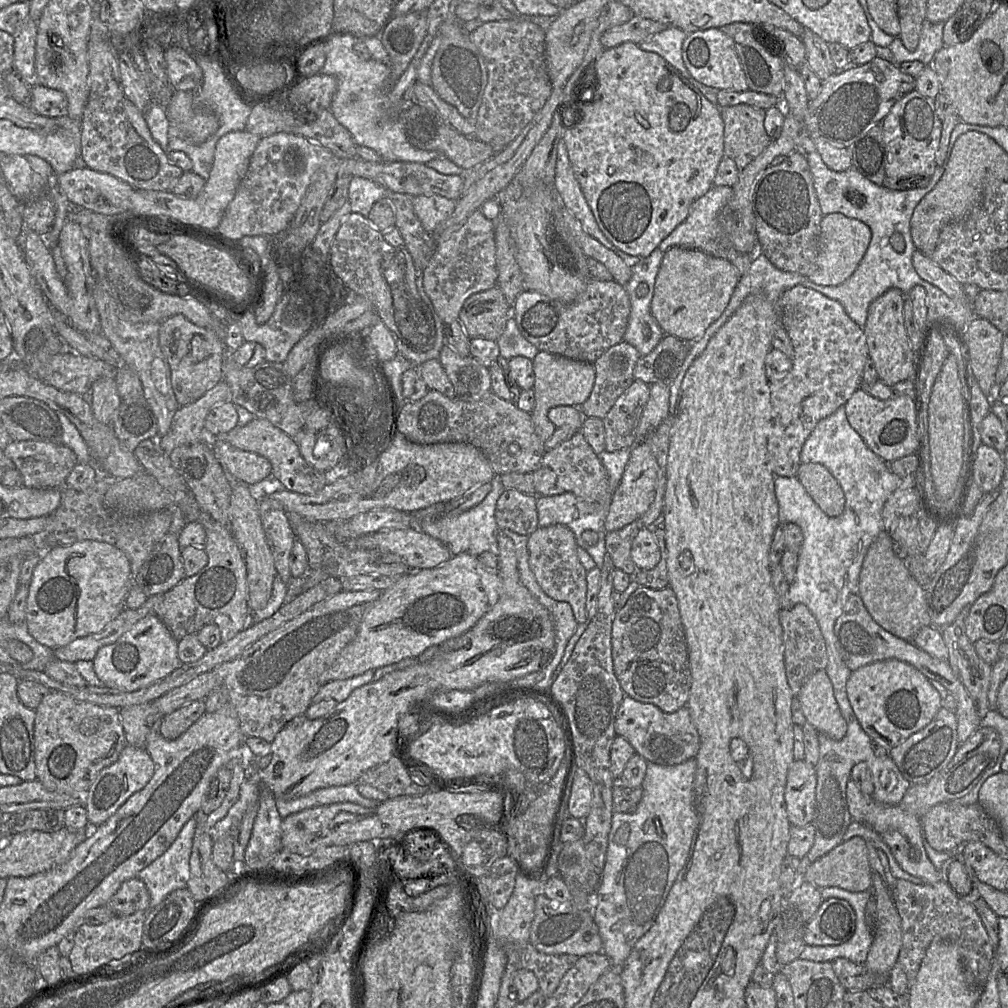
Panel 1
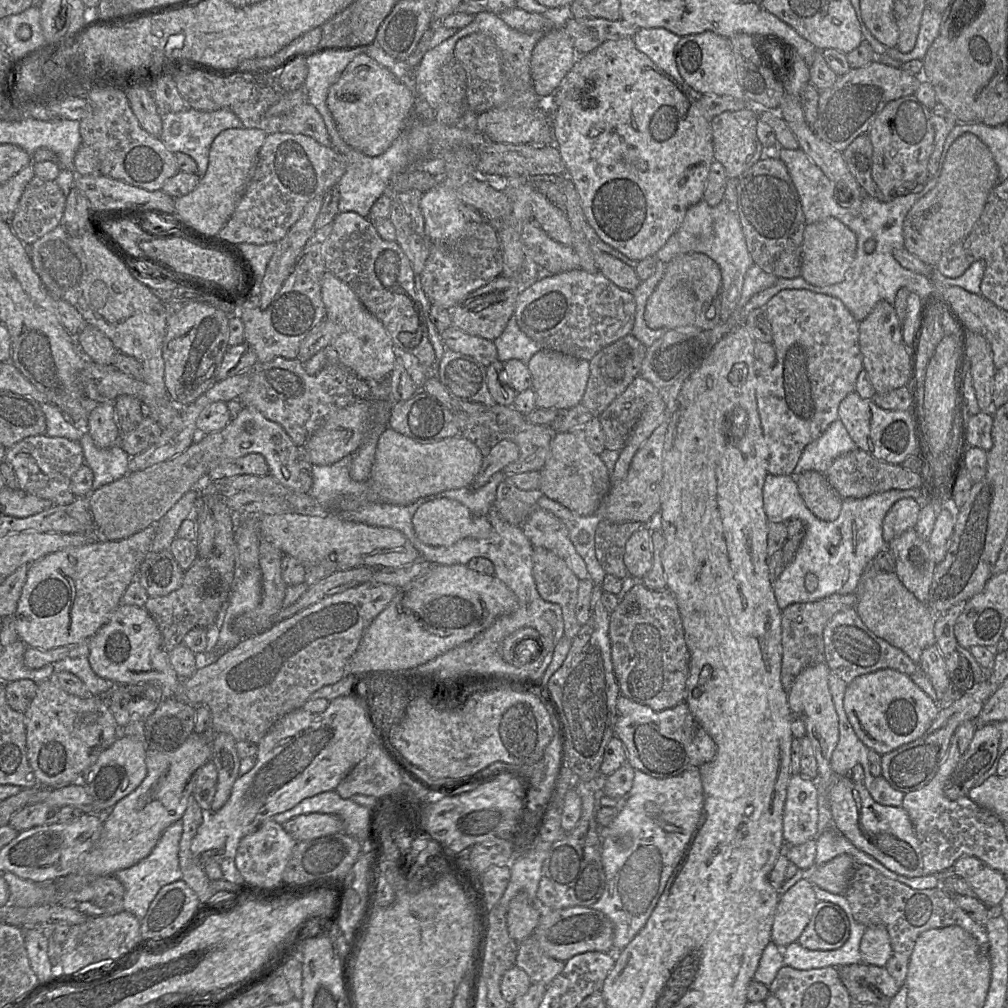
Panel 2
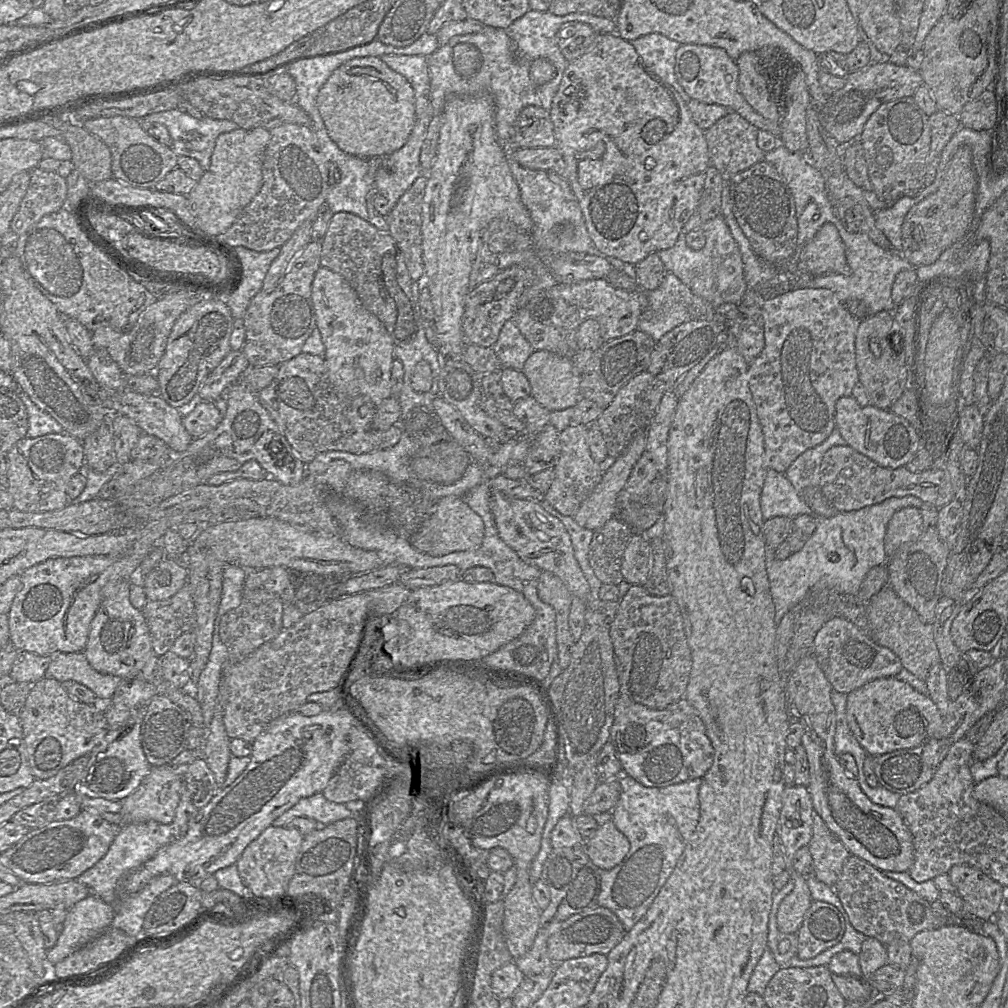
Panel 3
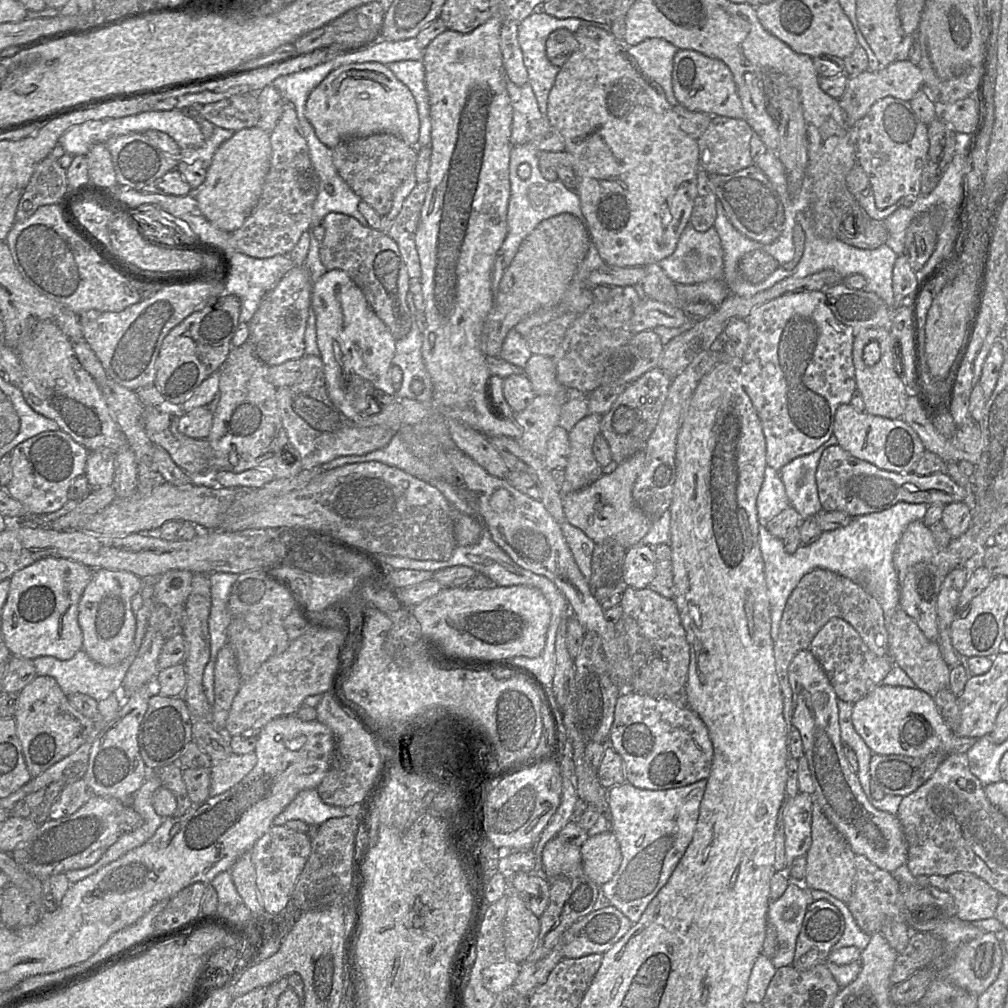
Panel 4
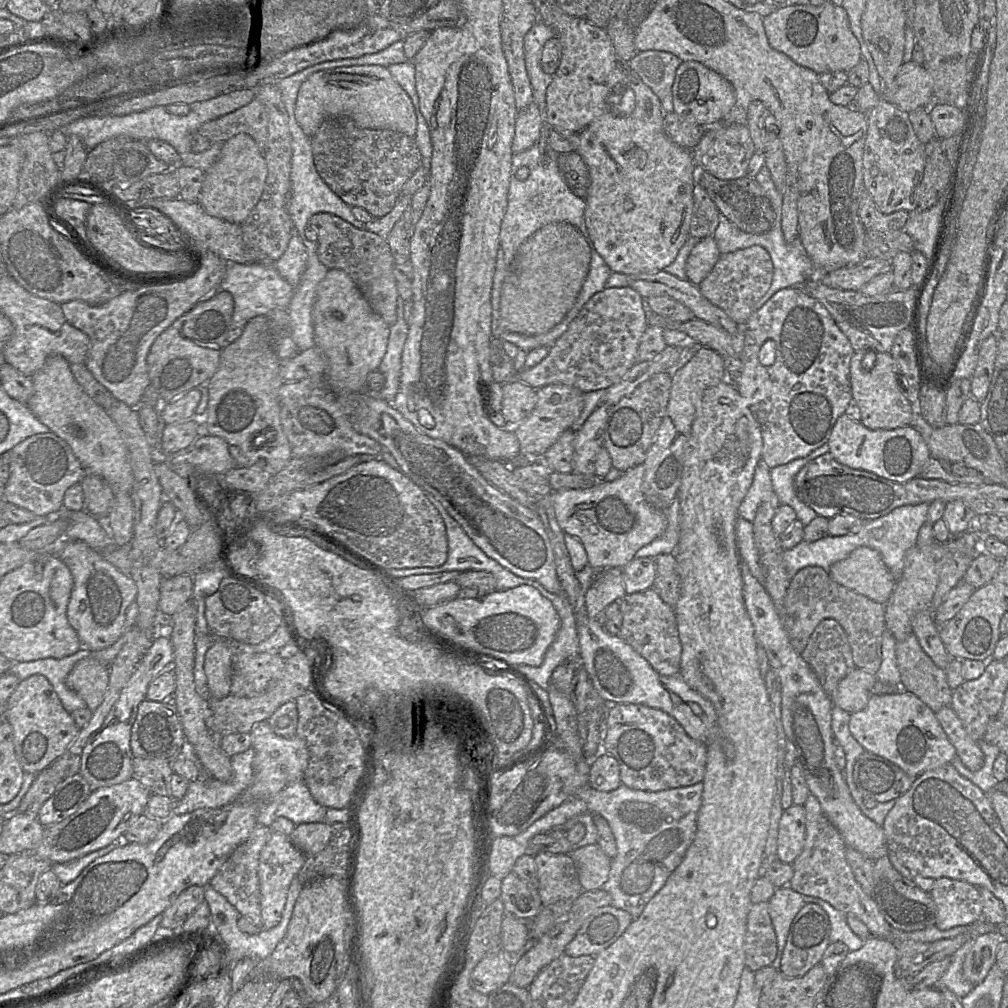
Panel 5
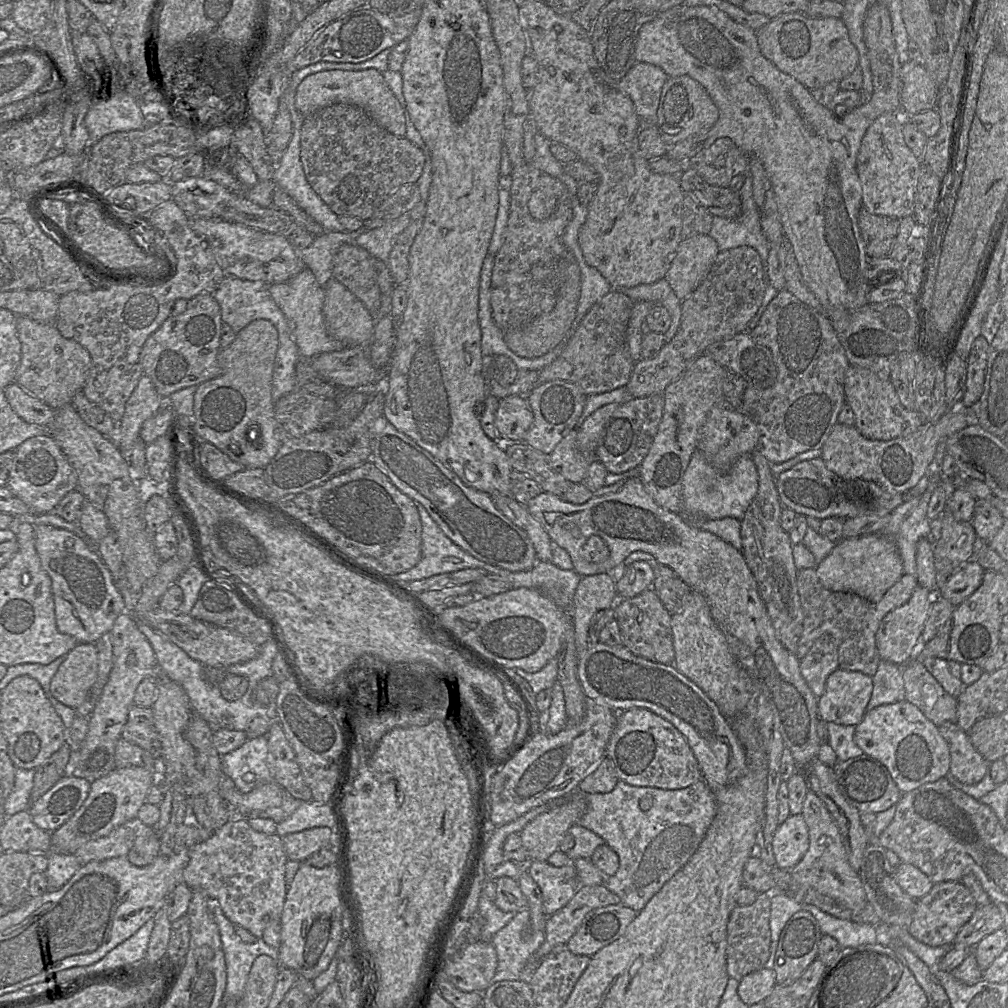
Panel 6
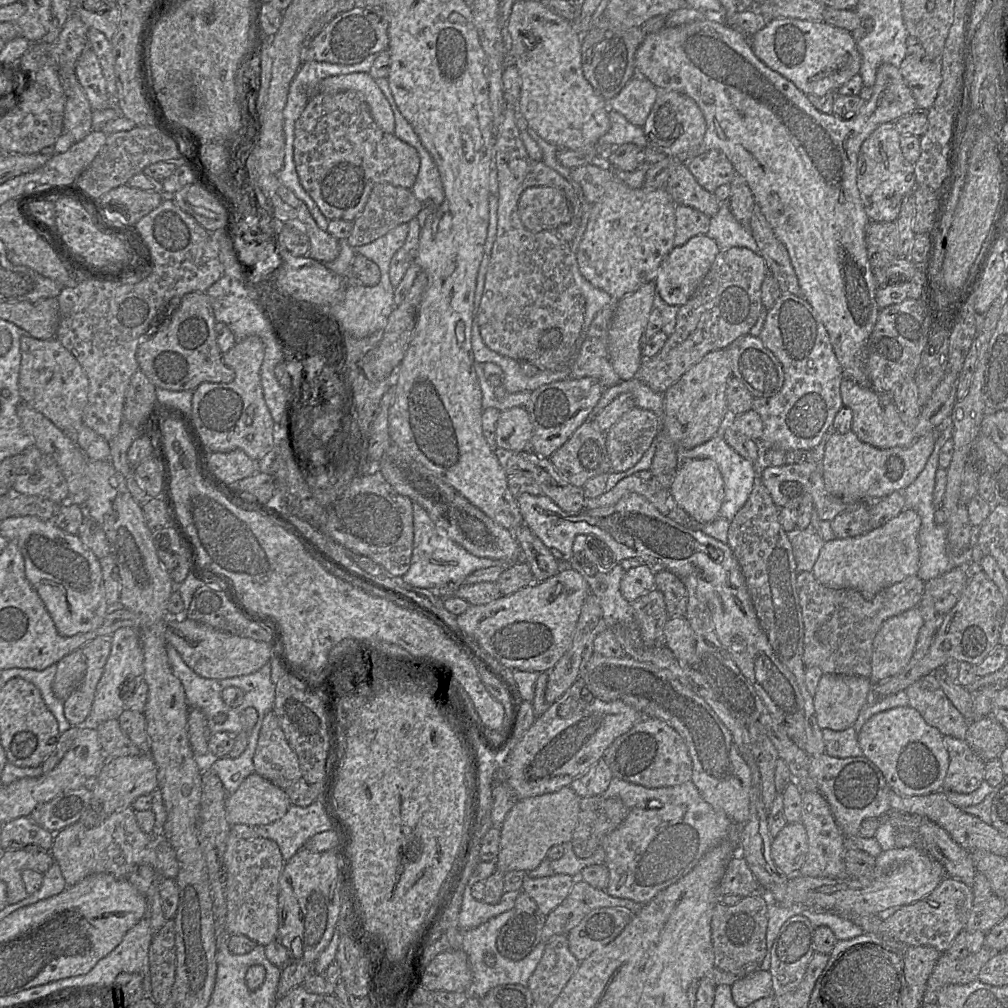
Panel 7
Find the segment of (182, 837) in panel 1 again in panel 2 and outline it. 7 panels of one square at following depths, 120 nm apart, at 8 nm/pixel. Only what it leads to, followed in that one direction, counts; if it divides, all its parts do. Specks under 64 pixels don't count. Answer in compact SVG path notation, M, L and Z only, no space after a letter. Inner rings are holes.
M180 819L165 829L147 857L133 866L119 870L113 874L125 888L123 910L132 913L140 921L146 915L158 891L163 886L182 879L182 872L179 865L179 842L182 830L183 825Z

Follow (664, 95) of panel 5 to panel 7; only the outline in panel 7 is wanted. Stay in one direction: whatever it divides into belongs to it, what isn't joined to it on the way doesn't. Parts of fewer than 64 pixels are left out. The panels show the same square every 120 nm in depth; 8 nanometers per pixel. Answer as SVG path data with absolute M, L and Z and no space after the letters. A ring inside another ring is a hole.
M635 75L608 104L610 110L620 113L635 126L642 127L659 92L648 79Z

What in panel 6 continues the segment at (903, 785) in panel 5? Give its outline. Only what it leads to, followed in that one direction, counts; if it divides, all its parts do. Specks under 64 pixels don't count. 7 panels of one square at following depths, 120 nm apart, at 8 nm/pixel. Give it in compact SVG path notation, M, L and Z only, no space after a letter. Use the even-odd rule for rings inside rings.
M865 753L846 761L838 761L832 769L840 794L860 814L883 812L895 806L902 796L887 767Z

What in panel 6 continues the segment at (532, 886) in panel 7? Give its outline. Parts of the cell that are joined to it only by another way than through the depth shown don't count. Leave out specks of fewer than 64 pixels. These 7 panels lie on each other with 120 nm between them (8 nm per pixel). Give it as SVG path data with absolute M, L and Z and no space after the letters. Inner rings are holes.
M534 860L528 862L526 869L541 891L546 917L564 907L580 886L573 864L556 867L547 861Z

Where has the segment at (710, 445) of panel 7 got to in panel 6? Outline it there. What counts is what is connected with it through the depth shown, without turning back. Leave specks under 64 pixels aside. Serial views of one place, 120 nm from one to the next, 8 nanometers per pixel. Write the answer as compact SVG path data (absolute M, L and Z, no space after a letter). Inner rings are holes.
M695 450L682 480L682 515L694 528L717 536L741 551L740 521L758 490L758 474L750 455L740 456L726 472L711 466L699 450Z

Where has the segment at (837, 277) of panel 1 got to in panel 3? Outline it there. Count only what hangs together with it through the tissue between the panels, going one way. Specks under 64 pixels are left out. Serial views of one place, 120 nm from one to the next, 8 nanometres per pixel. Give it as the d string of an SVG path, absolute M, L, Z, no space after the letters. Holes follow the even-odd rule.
M823 224L814 237L799 249L797 268L813 277L826 273L852 275L844 243L834 224Z

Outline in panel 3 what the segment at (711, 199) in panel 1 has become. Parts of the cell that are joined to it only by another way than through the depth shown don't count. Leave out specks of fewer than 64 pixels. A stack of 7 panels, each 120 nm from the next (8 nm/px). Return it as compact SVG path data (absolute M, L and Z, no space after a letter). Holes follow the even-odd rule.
M697 212L693 213L681 228L675 244L668 249L656 252L656 254L667 272L672 273L681 280L690 288L693 294L705 299L713 309L725 303L739 304L748 289L744 278L744 266L739 247L721 213L709 221L702 221ZM691 231L703 232L705 244L699 250L693 250L686 244L685 237Z

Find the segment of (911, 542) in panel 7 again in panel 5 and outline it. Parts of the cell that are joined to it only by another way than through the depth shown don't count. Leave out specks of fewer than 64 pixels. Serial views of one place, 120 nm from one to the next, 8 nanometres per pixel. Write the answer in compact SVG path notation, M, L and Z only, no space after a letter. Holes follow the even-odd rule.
M865 546L834 563L828 574L834 582L883 605L887 604L897 583L880 553Z

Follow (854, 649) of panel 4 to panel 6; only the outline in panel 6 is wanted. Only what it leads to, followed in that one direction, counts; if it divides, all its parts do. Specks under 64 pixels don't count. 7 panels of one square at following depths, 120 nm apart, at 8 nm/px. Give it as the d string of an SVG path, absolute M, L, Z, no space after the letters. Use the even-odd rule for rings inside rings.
M829 635L819 637L806 656L800 660L800 673L817 698L825 691L828 676L837 669L838 651Z

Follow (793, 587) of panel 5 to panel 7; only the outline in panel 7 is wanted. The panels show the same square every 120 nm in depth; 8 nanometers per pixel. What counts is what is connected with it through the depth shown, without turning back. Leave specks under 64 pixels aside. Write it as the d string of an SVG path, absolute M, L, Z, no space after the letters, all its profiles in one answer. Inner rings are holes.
M812 571L797 573L796 589L804 627L802 661L805 668L818 667L823 674L869 678L873 641L882 623L918 607L924 586L925 582L918 576L910 576L881 590L872 600L866 600L853 589L835 590L820 584Z

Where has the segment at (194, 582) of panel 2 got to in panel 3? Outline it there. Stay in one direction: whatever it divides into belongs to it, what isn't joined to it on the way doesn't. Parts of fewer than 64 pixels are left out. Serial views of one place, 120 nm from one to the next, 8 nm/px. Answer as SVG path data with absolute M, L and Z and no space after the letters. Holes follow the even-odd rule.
M188 580L186 585L172 597L165 600L148 601L142 613L149 628L154 654L159 657L166 655L175 640L184 632L193 631L195 626L194 601Z

